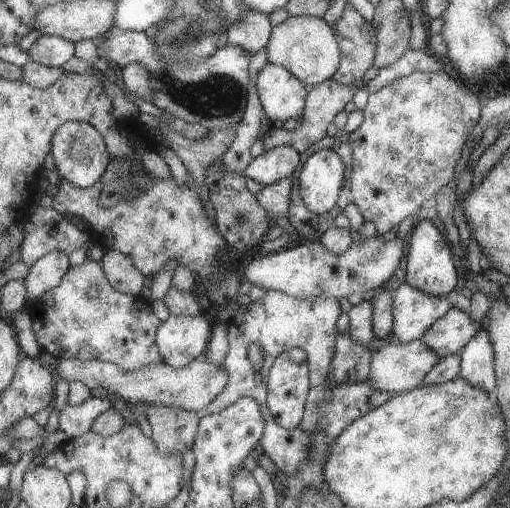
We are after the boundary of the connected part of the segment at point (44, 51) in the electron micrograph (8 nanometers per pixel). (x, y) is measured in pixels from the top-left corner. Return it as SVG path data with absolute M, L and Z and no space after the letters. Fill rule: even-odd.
M42 35L28 51L32 60L60 67L76 55L78 44L71 39L58 35Z

